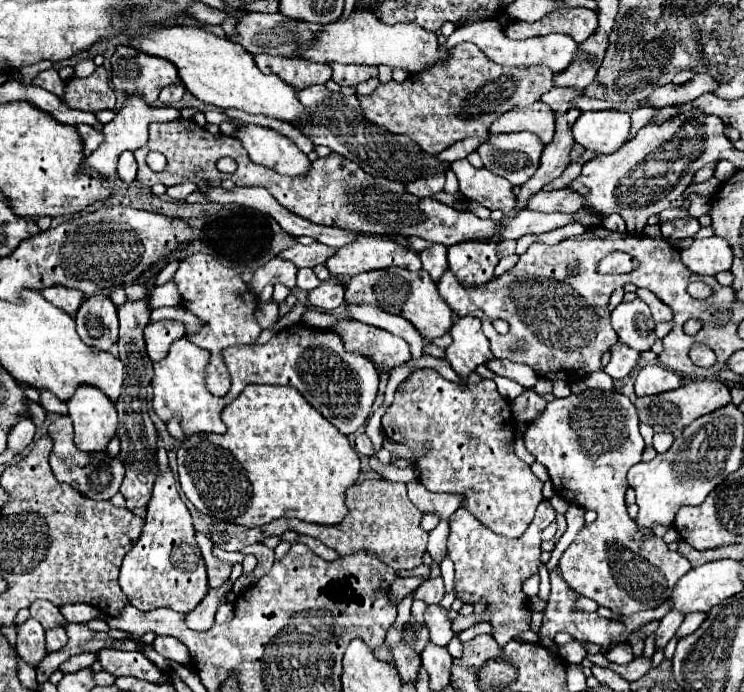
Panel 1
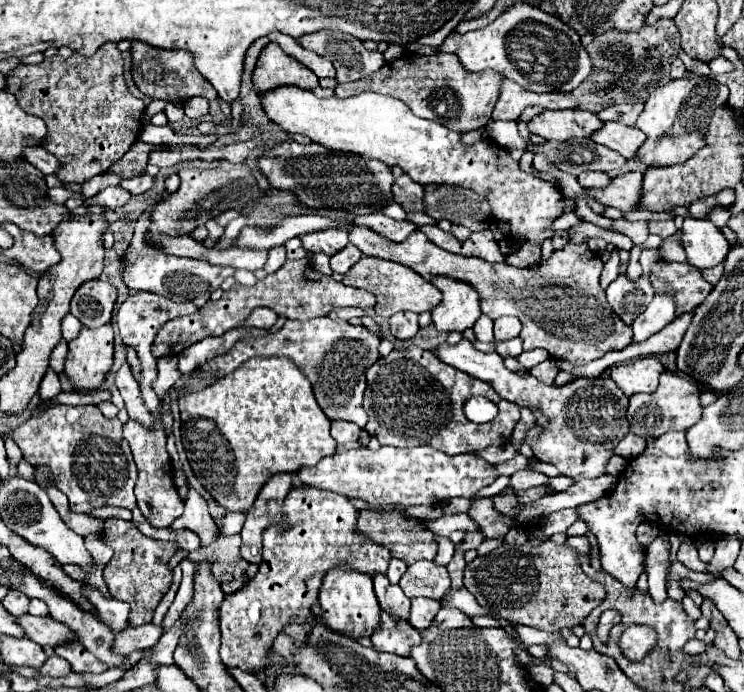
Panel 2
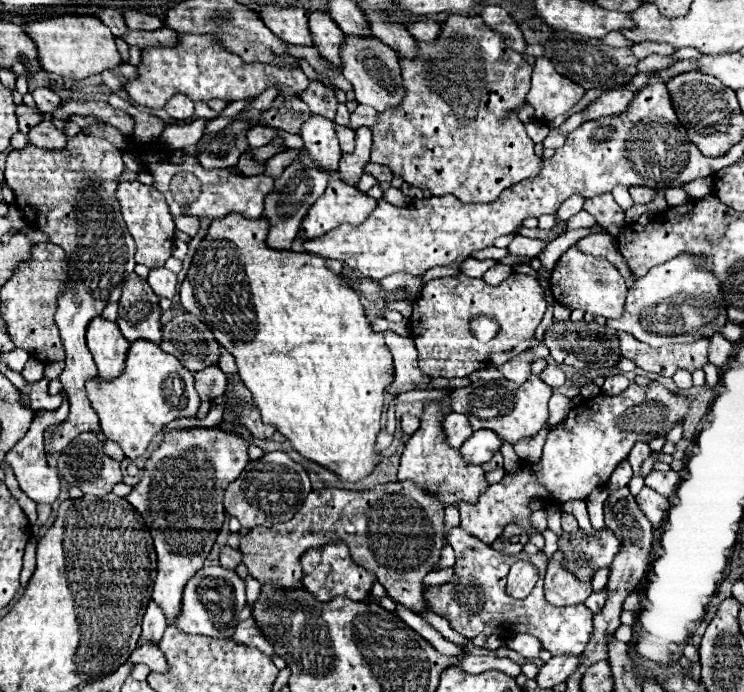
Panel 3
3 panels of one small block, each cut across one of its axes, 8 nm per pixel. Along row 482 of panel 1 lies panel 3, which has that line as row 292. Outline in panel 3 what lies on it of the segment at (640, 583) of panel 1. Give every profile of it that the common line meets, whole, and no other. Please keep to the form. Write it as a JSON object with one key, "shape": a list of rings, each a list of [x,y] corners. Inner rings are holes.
{"shape":[[[570,248],[560,256],[550,278],[550,288],[556,302],[572,310],[584,310],[604,318],[618,318],[622,314],[626,292],[628,292],[624,278],[618,274],[618,270],[610,262],[586,256],[578,252],[576,248]]]}

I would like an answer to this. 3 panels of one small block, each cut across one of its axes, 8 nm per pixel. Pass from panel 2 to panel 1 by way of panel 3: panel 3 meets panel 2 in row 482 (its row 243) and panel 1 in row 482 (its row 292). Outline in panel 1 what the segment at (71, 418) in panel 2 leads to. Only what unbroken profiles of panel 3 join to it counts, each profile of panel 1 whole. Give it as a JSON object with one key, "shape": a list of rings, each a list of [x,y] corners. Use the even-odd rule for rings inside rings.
{"shape":[[[60,416],[58,420],[54,420],[48,426],[48,434],[54,440],[54,448],[50,452],[50,466],[58,482],[70,484],[80,494],[92,500],[110,500],[118,492],[120,482],[124,478],[124,466],[120,464],[118,458],[110,458],[106,452],[94,452],[94,454],[80,452],[72,442],[74,430],[72,430],[72,420],[68,416]]]}

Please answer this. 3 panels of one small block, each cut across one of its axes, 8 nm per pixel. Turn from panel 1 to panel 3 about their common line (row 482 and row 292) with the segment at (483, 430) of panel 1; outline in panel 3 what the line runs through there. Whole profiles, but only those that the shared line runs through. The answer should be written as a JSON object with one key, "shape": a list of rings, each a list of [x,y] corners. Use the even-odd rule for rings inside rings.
{"shape":[[[458,274],[456,278],[430,280],[430,282],[426,282],[422,296],[414,302],[414,310],[410,316],[414,346],[418,348],[418,354],[420,354],[420,370],[432,378],[464,378],[470,372],[482,370],[488,366],[490,354],[506,352],[524,340],[534,340],[534,330],[540,326],[546,308],[548,308],[548,304],[542,296],[540,282],[528,274],[512,274],[500,286],[490,286],[482,278],[468,278],[464,274]],[[480,314],[492,316],[500,322],[500,334],[486,344],[478,342],[468,328],[470,318],[480,316]]]}

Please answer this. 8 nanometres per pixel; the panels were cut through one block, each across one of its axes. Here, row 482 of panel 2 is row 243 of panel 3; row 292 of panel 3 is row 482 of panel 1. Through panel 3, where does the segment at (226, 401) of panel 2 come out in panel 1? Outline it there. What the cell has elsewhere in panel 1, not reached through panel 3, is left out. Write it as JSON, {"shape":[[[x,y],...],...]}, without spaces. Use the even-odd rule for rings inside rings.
{"shape":[[[250,384],[224,408],[222,420],[228,426],[224,436],[194,434],[178,450],[180,486],[198,512],[218,520],[232,520],[246,528],[258,528],[276,518],[298,518],[324,526],[334,526],[344,520],[348,514],[344,494],[358,482],[360,458],[348,438],[300,394],[286,386]]]}

